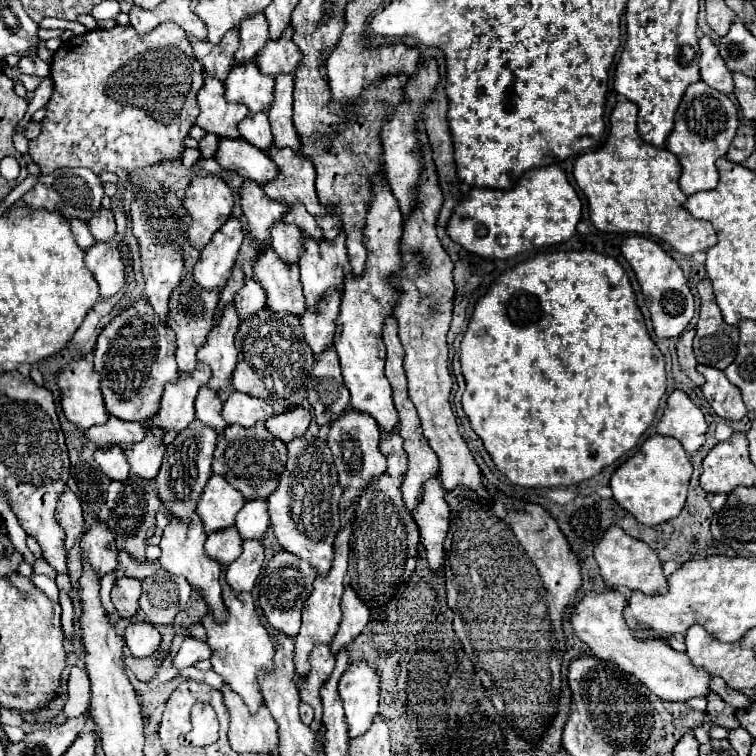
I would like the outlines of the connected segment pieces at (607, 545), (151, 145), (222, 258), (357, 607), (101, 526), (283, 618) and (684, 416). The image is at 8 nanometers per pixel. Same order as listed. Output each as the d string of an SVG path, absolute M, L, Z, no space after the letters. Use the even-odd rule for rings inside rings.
M611 526L603 534L599 544L593 548L593 556L609 588L627 586L629 590L639 590L643 594L665 594L667 592L667 578L661 570L661 562L657 554L645 542L627 536L619 526Z
M131 24L127 26L115 26L111 30L91 30L85 32L81 36L73 36L71 40L63 42L51 60L51 80L53 80L53 94L45 106L47 114L41 122L41 134L29 142L29 154L33 158L33 162L41 168L41 174L51 174L57 168L89 168L95 174L101 172L117 172L117 170L125 170L125 172L133 172L157 162L177 162L179 156L183 154L183 138L189 134L191 126L195 124L197 116L199 116L199 106L197 106L197 90L203 86L203 68L201 64L195 60L195 54L191 50L191 44L187 40L187 34L177 26L177 24L159 24L159 28L155 28L155 32L149 32L147 36L139 36L135 32L135 28L131 28Z
M231 216L231 220L227 220L227 224L219 228L219 232L215 232L211 244L207 244L207 248L201 250L201 258L193 270L195 282L209 290L223 290L231 274L231 268L237 260L241 242L243 226L235 216Z
M345 586L341 598L341 622L339 630L331 642L331 654L337 654L341 648L347 648L349 642L361 634L361 630L369 622L369 608L359 600L351 586Z
M97 520L83 534L81 550L83 550L83 560L87 560L99 572L99 578L117 568L115 534L109 530L105 520Z
M279 550L273 554L273 558L267 562L263 570L263 578L259 582L259 604L263 608L265 618L275 630L281 630L283 634L295 638L301 628L301 610L303 602L311 596L313 580L317 572L307 564L305 560L299 560L299 556L293 556L291 552Z
M675 390L667 398L667 408L657 424L657 432L677 438L683 448L693 454L705 442L707 422L703 412L691 402L683 390Z

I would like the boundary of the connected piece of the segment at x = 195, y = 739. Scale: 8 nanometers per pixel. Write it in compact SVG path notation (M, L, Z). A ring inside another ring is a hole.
M197 702L191 710L192 730L187 742L193 746L207 746L219 738L219 722L213 708L207 702Z

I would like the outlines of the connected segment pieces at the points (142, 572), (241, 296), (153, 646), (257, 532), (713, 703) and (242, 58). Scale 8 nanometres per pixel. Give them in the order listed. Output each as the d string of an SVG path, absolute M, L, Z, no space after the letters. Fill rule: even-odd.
M121 552L119 554L119 564L121 568L125 570L123 574L125 576L131 576L131 578L147 578L147 576L153 576L159 568L157 562L137 562L137 560L131 560L131 556L127 556L127 552Z
M245 278L243 288L239 292L235 292L235 298L233 298L237 312L243 320L253 316L255 312L259 312L265 306L265 300L267 300L267 294L263 292L261 284L255 282L253 278Z
M133 620L125 630L125 642L131 650L133 658L147 658L153 652L157 652L161 644L161 634L155 626L151 626L145 620Z
M263 500L245 502L245 506L239 510L235 518L235 526L243 540L261 540L269 526L267 502Z
M709 692L707 700L709 700L709 704L707 704L707 716L711 718L713 724L723 726L723 728L727 728L727 730L739 728L739 722L737 722L737 718L735 718L733 708L731 708L729 704L725 704L725 702L719 698L719 694Z
M259 12L259 16L249 16L247 20L243 20L243 24L239 26L239 38L241 38L241 46L235 52L235 62L243 64L255 58L255 54L265 46L265 42L269 40L269 28L267 28L267 18Z

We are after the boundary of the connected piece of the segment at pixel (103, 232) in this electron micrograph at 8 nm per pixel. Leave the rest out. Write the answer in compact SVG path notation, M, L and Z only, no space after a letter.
M101 208L99 212L95 212L95 216L87 224L89 224L89 230L95 236L95 240L113 242L113 238L115 238L115 220L113 220L113 212L109 208Z

